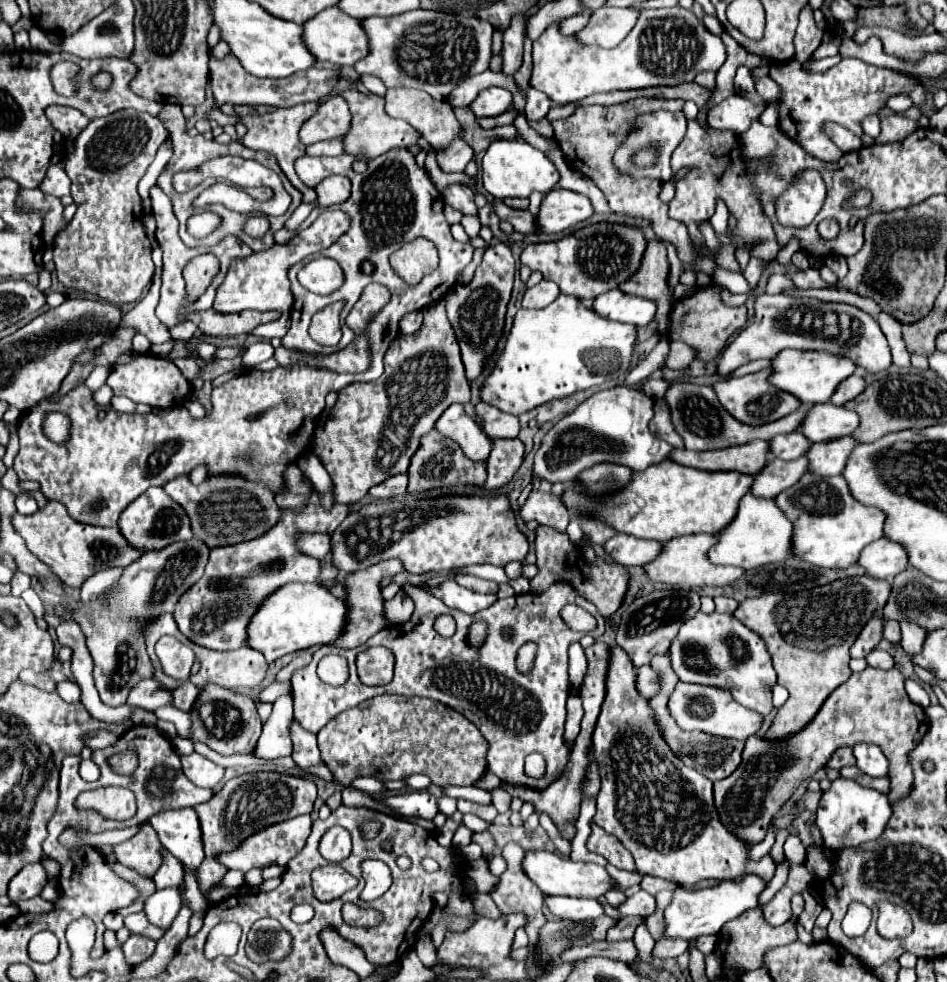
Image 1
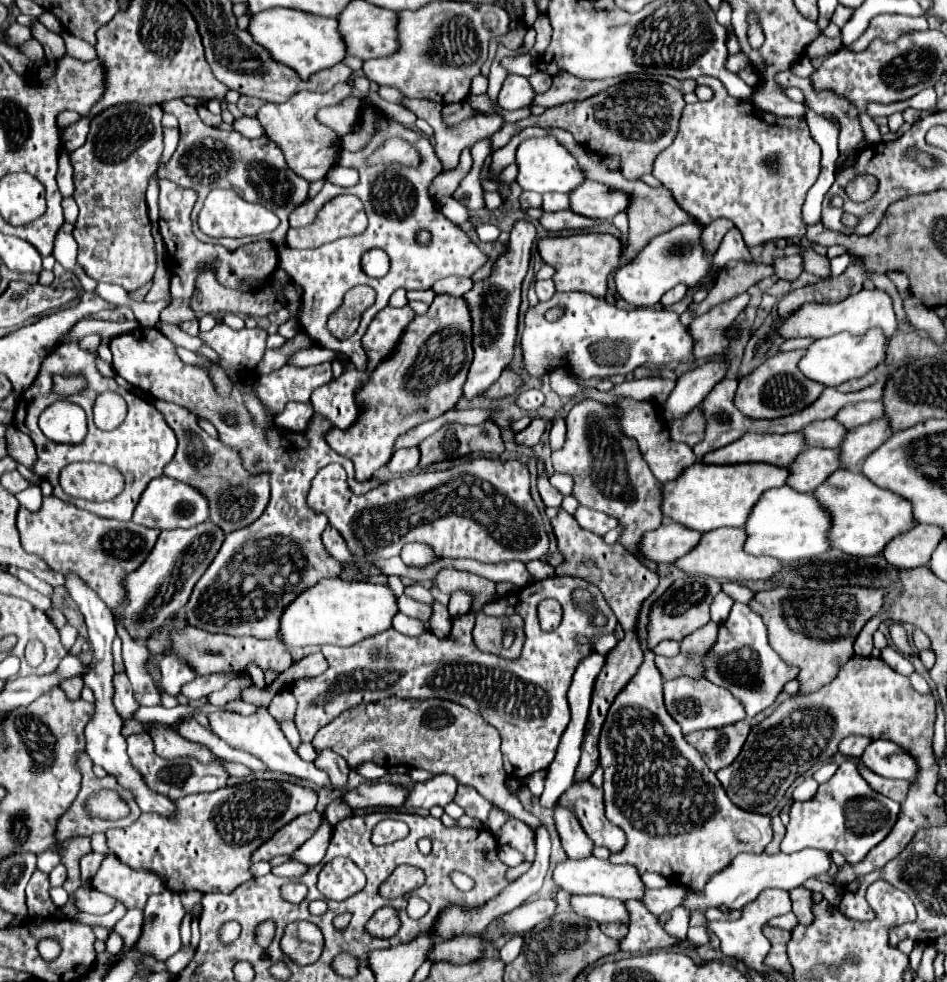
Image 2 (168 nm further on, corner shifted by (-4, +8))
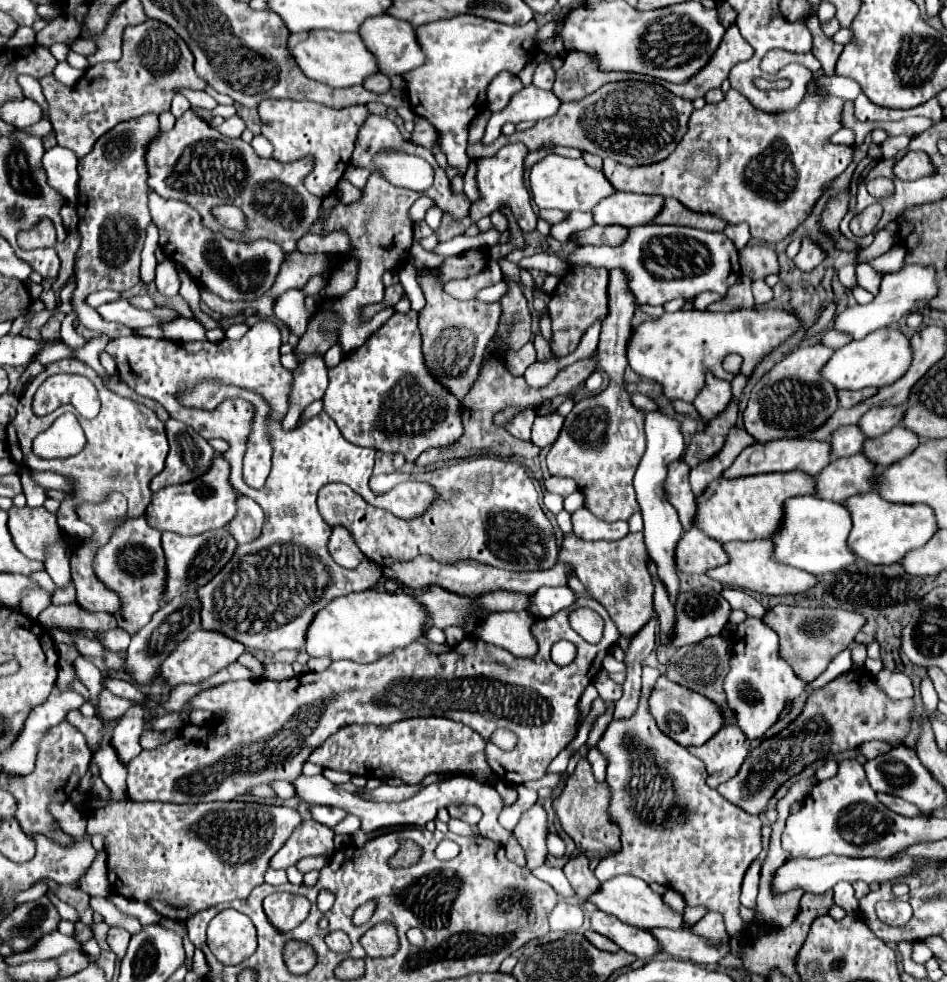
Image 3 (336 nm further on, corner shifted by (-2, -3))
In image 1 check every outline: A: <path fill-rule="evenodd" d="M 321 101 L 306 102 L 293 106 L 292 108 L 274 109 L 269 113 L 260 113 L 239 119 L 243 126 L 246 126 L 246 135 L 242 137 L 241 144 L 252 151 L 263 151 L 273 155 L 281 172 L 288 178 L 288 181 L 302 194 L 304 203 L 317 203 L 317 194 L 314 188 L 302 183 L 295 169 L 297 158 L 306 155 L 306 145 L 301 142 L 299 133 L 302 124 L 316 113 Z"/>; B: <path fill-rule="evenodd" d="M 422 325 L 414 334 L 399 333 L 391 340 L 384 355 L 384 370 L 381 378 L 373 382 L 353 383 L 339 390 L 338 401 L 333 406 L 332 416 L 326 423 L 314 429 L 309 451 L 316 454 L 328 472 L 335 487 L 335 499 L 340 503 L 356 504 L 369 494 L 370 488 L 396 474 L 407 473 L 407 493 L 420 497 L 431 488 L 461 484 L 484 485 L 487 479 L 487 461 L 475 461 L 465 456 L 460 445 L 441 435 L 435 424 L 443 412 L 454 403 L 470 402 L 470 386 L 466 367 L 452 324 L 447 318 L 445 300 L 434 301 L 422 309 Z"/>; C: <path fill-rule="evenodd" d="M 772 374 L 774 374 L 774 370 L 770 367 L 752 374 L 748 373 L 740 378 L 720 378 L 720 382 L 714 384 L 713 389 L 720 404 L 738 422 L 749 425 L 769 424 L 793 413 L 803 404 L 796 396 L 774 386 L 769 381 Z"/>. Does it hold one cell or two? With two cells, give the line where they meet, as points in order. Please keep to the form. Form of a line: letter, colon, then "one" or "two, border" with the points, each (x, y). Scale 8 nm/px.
A: one
B: two, border (434, 429), (432, 428), (419, 441), (419, 445), (409, 459), (407, 472)
C: one

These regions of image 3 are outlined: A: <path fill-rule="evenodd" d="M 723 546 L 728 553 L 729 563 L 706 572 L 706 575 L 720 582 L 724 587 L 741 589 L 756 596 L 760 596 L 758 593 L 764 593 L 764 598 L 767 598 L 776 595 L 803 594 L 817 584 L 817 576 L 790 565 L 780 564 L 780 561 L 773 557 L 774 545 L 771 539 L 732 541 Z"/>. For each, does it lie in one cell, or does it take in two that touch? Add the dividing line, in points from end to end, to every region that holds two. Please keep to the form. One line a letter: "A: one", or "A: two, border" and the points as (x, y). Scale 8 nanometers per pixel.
A: one

